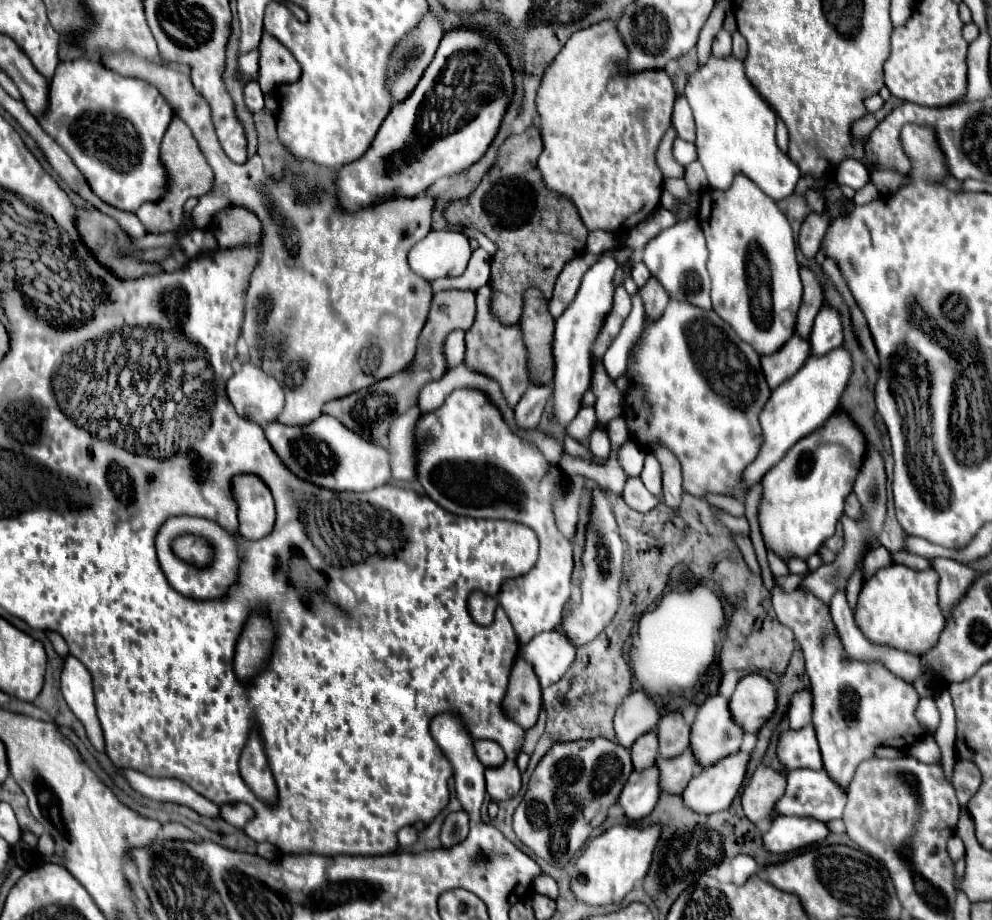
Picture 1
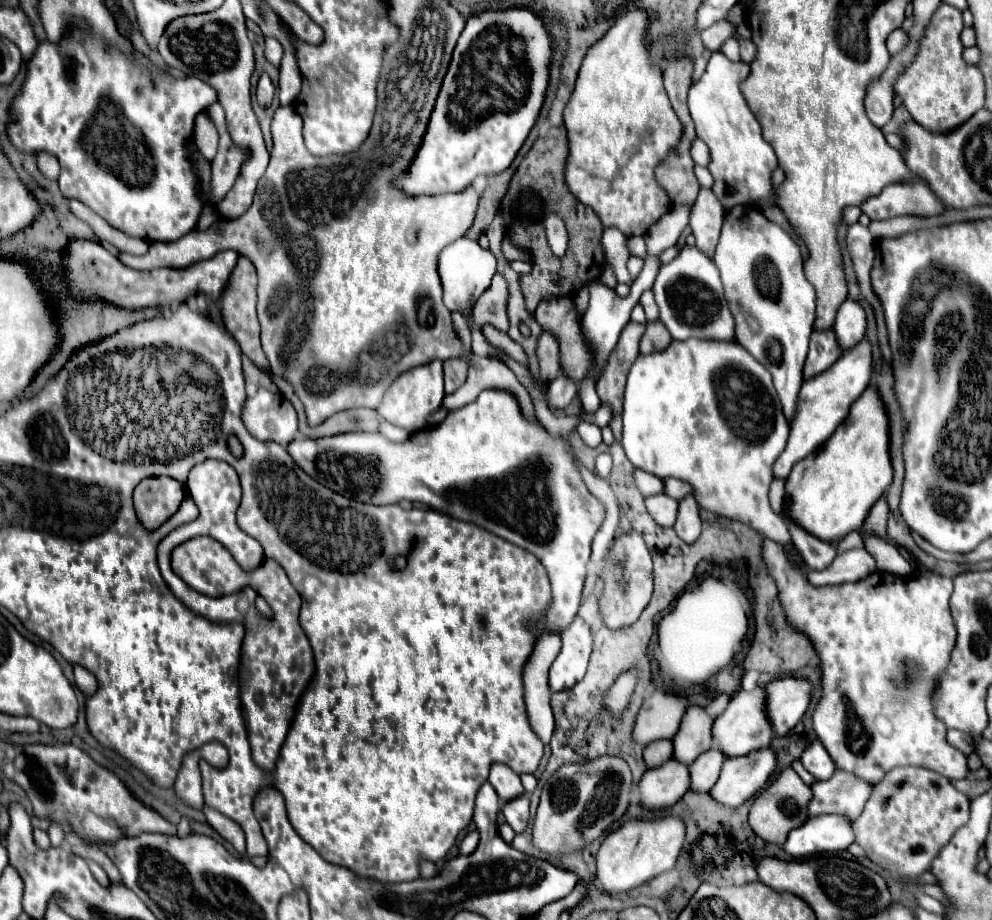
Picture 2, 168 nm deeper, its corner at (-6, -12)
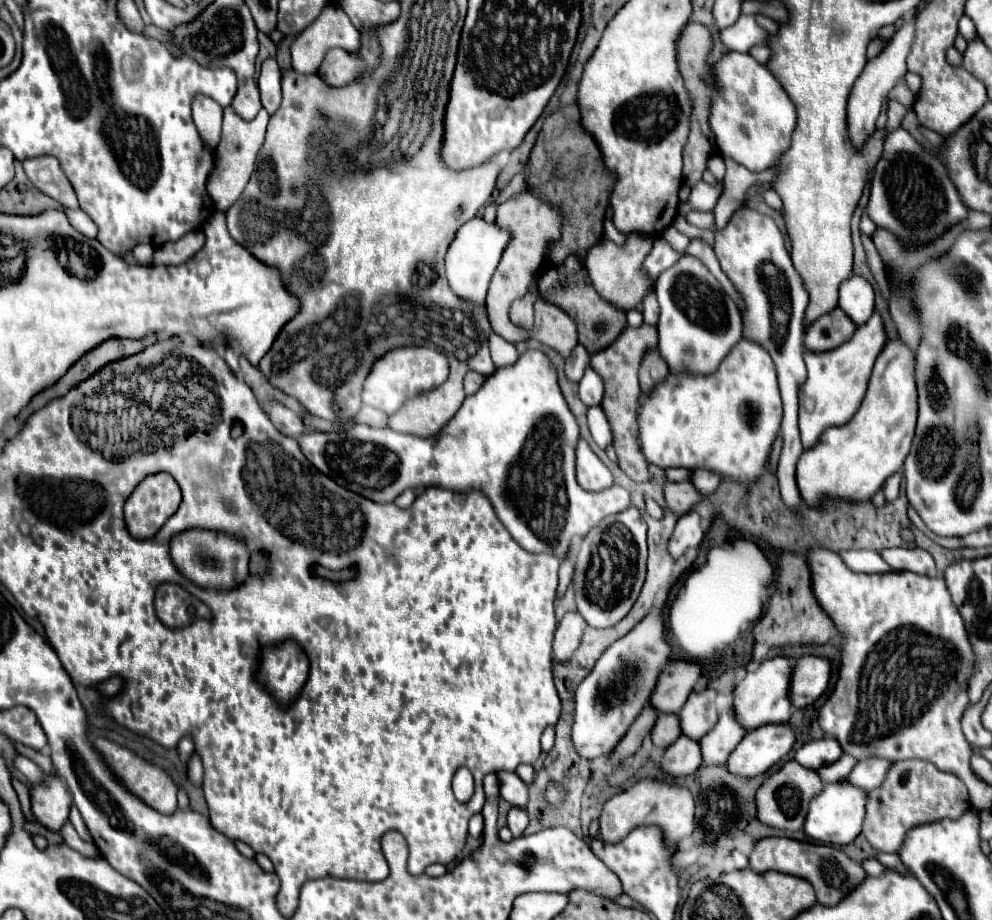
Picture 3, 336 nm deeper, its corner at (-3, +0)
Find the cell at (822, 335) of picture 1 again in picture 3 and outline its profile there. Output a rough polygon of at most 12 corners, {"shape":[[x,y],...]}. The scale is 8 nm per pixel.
{"shape":[[861,276],[839,288],[839,308],[855,326],[873,314],[875,294]]}

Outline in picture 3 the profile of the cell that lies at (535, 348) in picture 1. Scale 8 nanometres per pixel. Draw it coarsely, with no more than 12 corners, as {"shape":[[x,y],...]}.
{"shape":[[577,256],[539,276],[541,298],[575,320],[591,354],[627,326]]}

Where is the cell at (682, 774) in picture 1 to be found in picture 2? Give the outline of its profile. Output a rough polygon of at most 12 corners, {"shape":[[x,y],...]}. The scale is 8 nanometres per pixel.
{"shape":[[710,748],[690,764],[692,790],[716,784],[726,754]]}

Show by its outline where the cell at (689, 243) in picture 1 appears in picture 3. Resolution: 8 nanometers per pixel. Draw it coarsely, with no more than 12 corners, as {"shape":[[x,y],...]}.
{"shape":[[683,254],[655,280],[659,350],[711,374],[741,316],[709,268]]}

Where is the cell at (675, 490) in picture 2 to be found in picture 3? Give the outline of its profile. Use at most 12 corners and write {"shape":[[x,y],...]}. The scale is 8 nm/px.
{"shape":[[709,470],[691,472],[691,484],[709,496],[719,486],[719,476]]}

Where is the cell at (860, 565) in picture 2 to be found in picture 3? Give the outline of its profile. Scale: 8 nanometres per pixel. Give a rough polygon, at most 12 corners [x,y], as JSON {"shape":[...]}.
{"shape":[[887,548],[879,556],[893,570],[935,576],[923,548]]}

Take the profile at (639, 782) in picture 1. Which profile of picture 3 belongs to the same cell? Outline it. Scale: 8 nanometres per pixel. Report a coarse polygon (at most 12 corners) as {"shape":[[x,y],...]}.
{"shape":[[679,736],[665,750],[659,766],[673,778],[701,766],[699,744]]}

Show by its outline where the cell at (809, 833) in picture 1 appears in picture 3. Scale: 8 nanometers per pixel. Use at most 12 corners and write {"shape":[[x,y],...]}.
{"shape":[[827,784],[803,832],[825,844],[861,834],[865,792]]}

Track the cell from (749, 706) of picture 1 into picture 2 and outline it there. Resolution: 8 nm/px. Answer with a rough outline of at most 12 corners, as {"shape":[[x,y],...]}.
{"shape":[[806,678],[766,684],[776,736],[786,736],[812,700]]}

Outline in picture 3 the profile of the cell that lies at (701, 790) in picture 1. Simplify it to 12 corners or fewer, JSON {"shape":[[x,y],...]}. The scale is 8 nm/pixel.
{"shape":[[789,724],[745,734],[727,760],[735,776],[755,778],[793,746]]}

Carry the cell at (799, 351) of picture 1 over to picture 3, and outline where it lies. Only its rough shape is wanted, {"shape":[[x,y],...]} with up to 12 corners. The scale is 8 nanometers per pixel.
{"shape":[[841,308],[805,330],[805,348],[827,352],[847,342],[855,324]]}

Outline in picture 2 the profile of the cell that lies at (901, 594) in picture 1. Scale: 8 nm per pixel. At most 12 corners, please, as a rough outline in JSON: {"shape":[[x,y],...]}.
{"shape":[[764,540],[822,664],[814,732],[836,768],[968,776],[932,696],[952,580],[812,586]]}

